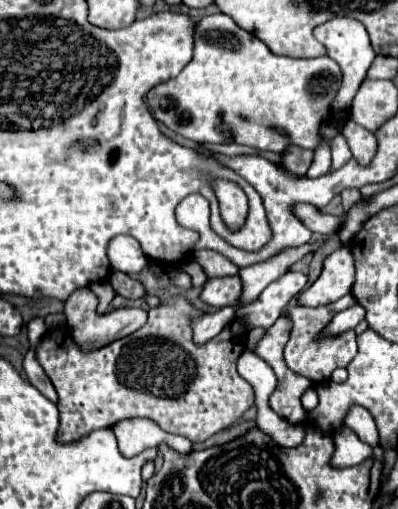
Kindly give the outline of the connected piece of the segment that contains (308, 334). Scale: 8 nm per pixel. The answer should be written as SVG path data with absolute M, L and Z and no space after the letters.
M348 294L348 296L340 298L340 300L336 300L334 304L328 304L328 306L320 306L320 308L292 306L290 310L286 310L286 314L294 322L290 340L288 340L286 350L284 350L284 358L286 358L286 364L288 364L290 370L294 370L300 376L310 378L314 384L322 384L322 382L328 382L330 380L332 370L346 368L354 360L358 352L357 336L354 330L346 331L333 338L320 338L320 335L324 332L324 328L330 324L330 318L334 318L336 312L348 308L354 302L356 302L354 296Z

